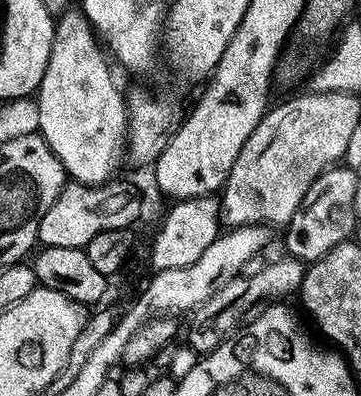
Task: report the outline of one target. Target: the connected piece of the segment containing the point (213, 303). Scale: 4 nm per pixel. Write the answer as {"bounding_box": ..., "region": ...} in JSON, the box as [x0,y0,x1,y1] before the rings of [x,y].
{"bounding_box":[185,257,304,355],"region":[[[282,257],[267,260],[261,272],[255,273],[254,276],[240,274],[238,278],[229,280],[229,284],[222,286],[216,294],[209,296],[209,300],[205,300],[196,308],[190,315],[191,323],[185,326],[187,342],[196,350],[196,355],[211,354],[222,342],[228,341],[240,329],[241,323],[244,321],[243,313],[251,309],[254,311],[256,309],[254,306],[262,298],[283,300],[286,299],[283,298],[286,294],[294,295],[298,291],[299,285],[303,282],[304,263],[300,262],[298,258]]]}

